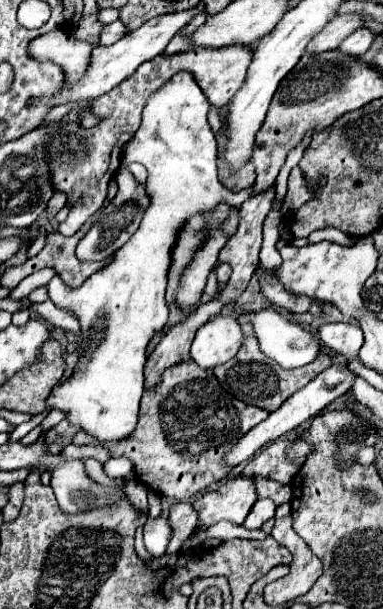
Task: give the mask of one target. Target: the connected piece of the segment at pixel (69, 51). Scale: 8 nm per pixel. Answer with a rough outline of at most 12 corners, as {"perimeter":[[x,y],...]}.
{"perimeter":[[53,29],[29,43],[35,61],[61,67],[65,83],[75,83],[91,43],[67,29]]}

